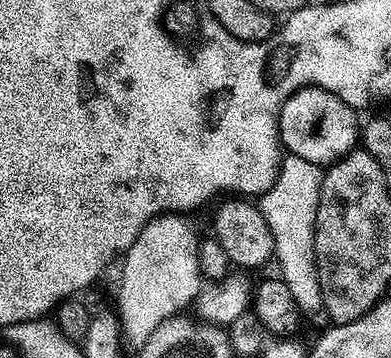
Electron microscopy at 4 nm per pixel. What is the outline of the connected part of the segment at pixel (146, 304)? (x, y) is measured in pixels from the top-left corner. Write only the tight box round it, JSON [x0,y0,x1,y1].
[120,214,203,342]

